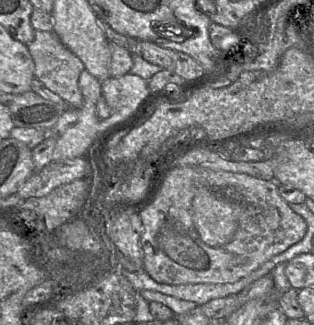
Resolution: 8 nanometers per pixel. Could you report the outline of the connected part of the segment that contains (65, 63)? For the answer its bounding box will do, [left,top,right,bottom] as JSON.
[27,31,85,108]

